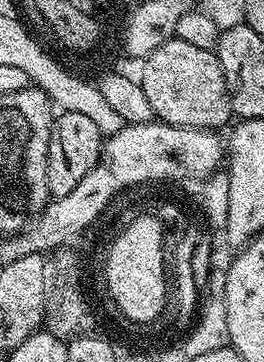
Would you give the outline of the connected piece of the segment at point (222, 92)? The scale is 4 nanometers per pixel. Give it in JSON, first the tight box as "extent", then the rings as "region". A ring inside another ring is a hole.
{"extent":[138,37,233,131],"region":[[[175,37],[143,59],[141,66],[144,67],[138,74],[138,81],[159,121],[195,130],[219,131],[220,126],[233,117],[226,76],[222,76],[222,64],[218,64],[215,50],[197,48]]]}

